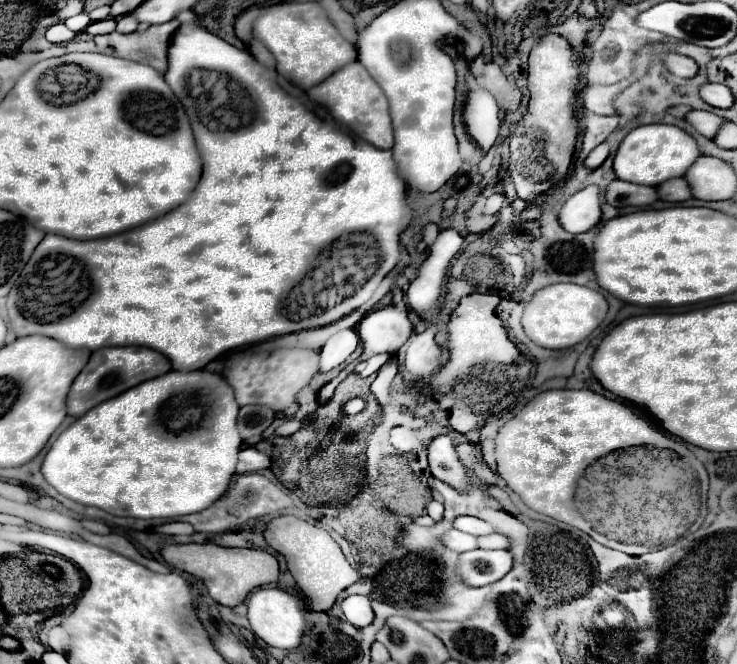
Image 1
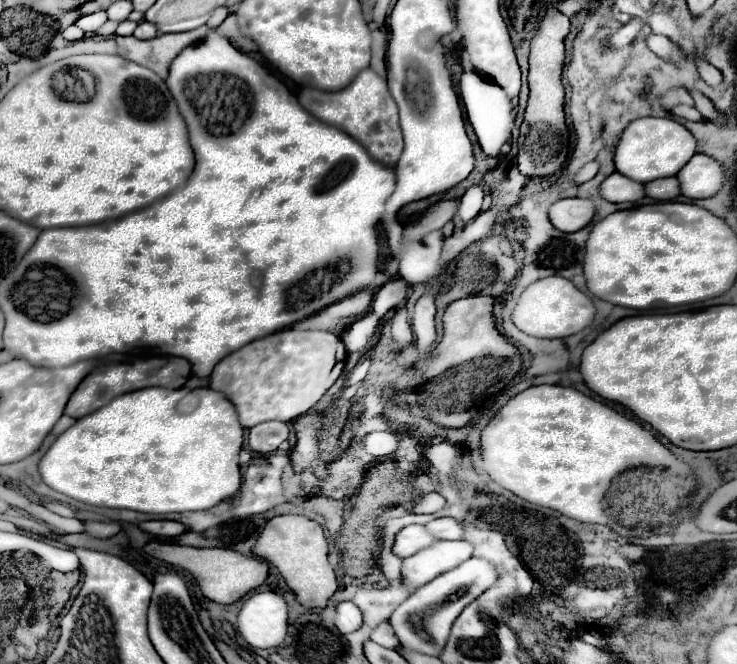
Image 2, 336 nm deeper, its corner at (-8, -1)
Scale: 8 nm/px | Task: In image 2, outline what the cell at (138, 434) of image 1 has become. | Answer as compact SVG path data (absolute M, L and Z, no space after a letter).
M144 388L116 396L100 410L78 418L42 456L42 480L56 492L90 506L128 508L148 514L208 510L232 498L242 482L238 454L244 430L234 404L212 388Z

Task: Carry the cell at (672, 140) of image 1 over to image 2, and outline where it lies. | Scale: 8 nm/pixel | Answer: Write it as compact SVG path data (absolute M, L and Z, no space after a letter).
M638 118L638 120L632 120L620 134L620 140L614 152L614 164L616 164L616 172L646 184L656 178L676 176L680 168L686 164L686 160L690 160L690 156L694 154L696 154L696 138L676 120Z

